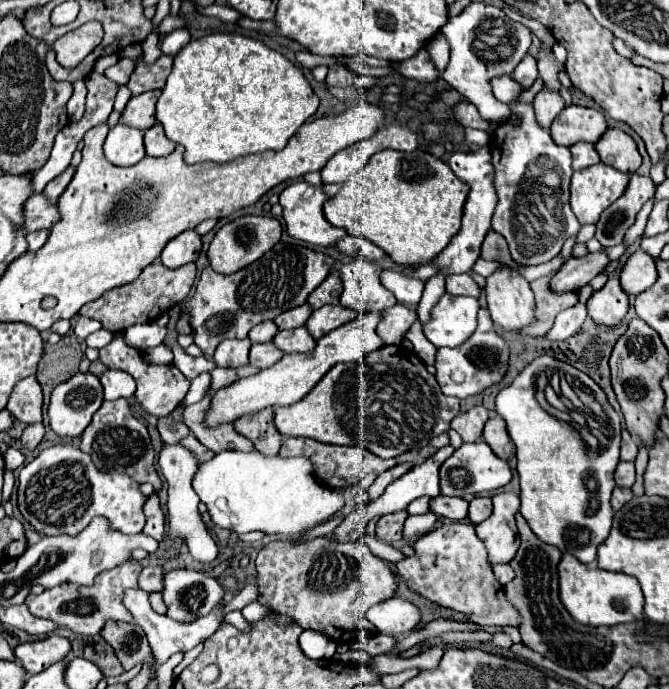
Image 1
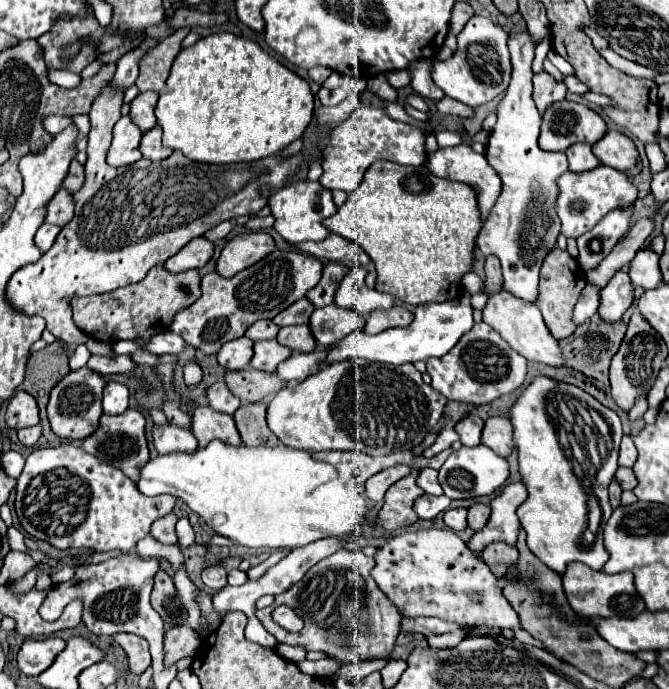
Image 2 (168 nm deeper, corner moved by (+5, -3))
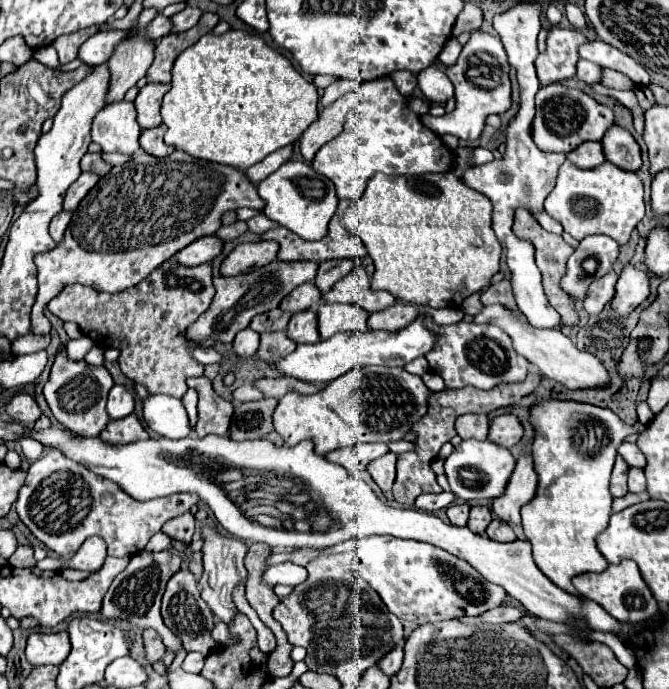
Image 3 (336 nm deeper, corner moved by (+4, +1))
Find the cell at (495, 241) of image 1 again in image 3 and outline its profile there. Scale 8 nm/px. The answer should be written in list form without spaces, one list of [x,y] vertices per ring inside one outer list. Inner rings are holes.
[[[502,280],[498,286],[490,286],[486,292],[480,294],[480,302],[484,306],[500,304],[500,306],[506,306],[510,310],[518,310],[518,304],[514,300],[514,292],[512,292],[512,286],[510,286],[510,280]]]

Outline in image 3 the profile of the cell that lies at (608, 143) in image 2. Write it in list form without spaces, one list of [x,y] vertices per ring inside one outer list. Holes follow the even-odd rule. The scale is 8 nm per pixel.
[[[612,126],[606,132],[602,146],[604,146],[604,154],[606,154],[608,162],[612,162],[618,168],[628,170],[628,172],[640,170],[640,166],[642,166],[640,146],[628,130],[624,130],[620,126]]]

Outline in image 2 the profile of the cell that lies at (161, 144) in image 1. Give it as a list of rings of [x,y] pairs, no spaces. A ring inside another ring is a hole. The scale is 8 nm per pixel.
[[[155,126],[153,130],[143,134],[139,150],[141,150],[143,158],[147,158],[147,160],[163,160],[163,158],[171,156],[171,152],[173,152],[161,144],[161,126]]]

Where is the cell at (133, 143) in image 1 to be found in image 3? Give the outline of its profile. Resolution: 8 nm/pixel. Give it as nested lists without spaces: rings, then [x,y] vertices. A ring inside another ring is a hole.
[[[118,100],[106,106],[92,124],[92,140],[102,146],[104,152],[134,154],[140,150],[138,138],[142,128],[136,122],[136,108],[132,102]]]

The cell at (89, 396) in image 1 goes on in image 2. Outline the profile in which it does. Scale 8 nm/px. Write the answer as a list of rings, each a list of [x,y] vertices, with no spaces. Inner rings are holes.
[[[81,368],[81,370],[69,372],[51,390],[51,398],[49,398],[49,404],[47,404],[51,430],[59,438],[65,438],[65,440],[83,440],[89,434],[93,434],[97,424],[99,424],[99,416],[103,414],[103,410],[101,410],[103,386],[105,386],[105,380],[101,378],[99,372],[93,372],[89,368]]]

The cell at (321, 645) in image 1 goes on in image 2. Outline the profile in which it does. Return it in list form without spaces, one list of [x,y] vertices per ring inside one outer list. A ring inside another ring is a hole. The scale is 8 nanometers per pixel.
[[[277,644],[277,654],[281,654],[289,662],[303,662],[307,658],[307,650],[303,646],[291,646],[291,644]]]

